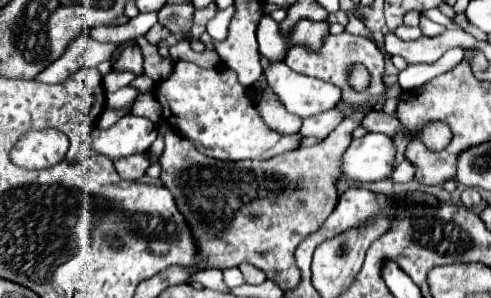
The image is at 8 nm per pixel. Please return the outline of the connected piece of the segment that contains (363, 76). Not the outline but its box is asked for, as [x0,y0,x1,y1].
[348,64,370,92]

